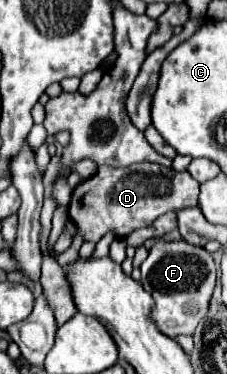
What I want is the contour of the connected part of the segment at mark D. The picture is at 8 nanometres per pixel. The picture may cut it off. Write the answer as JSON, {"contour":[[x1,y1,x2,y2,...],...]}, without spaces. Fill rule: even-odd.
{"contour":[[140,162,126,168,100,166,92,178,82,180,74,188,72,200,68,204,68,216,82,240,98,242,106,232,114,232,116,238,126,238,132,230,150,226,158,216,166,214,168,210,178,212,198,204,198,182,188,172,180,172,174,178,128,178,160,174,162,166,152,162]]}

